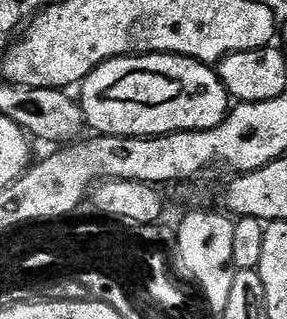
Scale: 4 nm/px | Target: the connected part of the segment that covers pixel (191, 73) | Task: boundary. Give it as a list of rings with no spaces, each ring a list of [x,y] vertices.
[[[140,54],[129,58],[110,58],[100,64],[81,82],[80,105],[86,126],[95,135],[111,134],[129,138],[155,138],[161,134],[175,134],[181,130],[216,128],[232,109],[232,99],[224,84],[207,63],[179,54]]]

